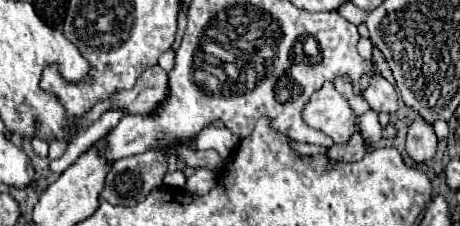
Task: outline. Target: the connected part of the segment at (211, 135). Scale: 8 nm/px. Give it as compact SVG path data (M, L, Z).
M205 125L201 129L201 135L197 135L195 145L199 149L215 149L223 159L227 159L237 147L239 147L239 137L231 133L227 127L213 127Z

